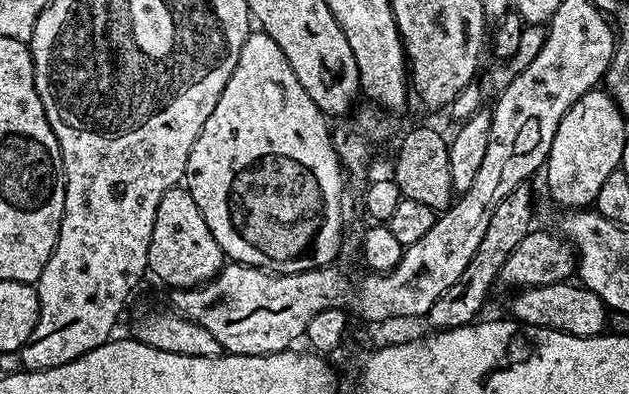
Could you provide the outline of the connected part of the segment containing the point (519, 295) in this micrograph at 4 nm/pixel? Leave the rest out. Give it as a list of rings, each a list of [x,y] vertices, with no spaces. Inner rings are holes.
[[[567,282],[523,288],[515,291],[513,296],[514,301],[510,304],[509,315],[521,324],[534,324],[537,328],[551,328],[573,336],[601,336],[607,331],[608,309],[605,302],[592,290],[583,288],[581,283]]]

